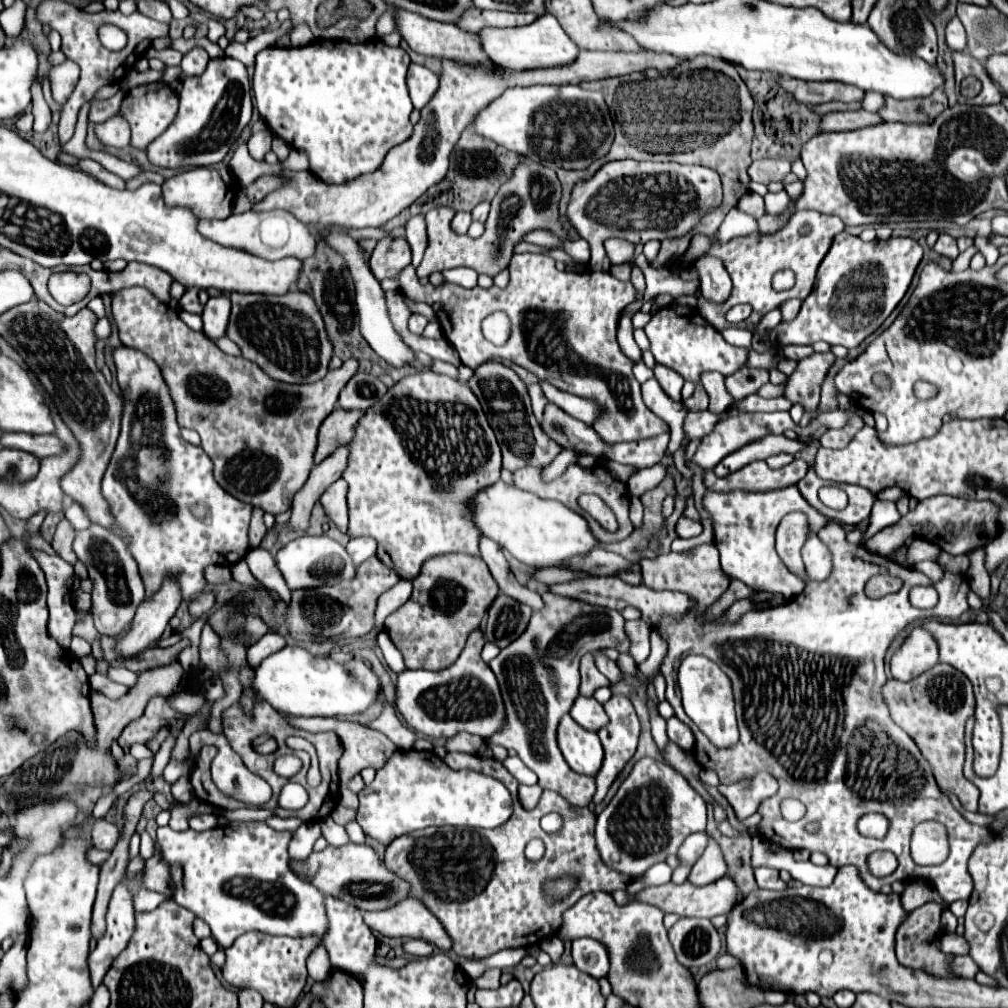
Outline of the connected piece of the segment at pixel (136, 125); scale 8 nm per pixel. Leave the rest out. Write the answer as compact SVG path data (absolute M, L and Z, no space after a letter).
M149 83L141 87L133 87L119 109L119 113L129 121L131 125L131 145L137 149L145 149L153 139L157 139L175 119L179 107L177 91L165 83Z

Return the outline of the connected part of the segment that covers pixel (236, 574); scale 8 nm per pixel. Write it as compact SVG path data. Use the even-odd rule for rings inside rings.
M245 561L235 563L235 565L231 567L231 575L233 575L233 579L239 581L241 585L247 585L247 587L253 587L253 589L259 587L259 581L251 575L251 571L249 571L249 567L247 567Z

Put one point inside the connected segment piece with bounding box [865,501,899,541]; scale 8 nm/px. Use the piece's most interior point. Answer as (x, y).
(884, 513)

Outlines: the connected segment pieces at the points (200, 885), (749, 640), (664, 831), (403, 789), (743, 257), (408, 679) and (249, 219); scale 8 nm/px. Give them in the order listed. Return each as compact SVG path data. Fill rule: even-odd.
M263 821L249 823L229 823L227 827L217 827L213 831L171 831L169 827L157 829L157 839L161 843L161 855L169 865L173 879L173 899L177 905L189 909L199 919L203 919L213 933L213 939L223 947L231 947L233 941L247 931L261 931L271 935L305 937L319 935L327 931L327 917L323 911L323 895L303 879L299 879L289 867L289 841L293 831L275 831Z
M829 523L819 529L817 537L825 541L833 553L833 575L821 583L807 579L805 591L789 605L749 611L735 625L719 625L717 621L707 625L697 623L703 609L719 599L729 587L729 575L721 569L719 551L713 543L703 543L683 553L661 553L655 559L641 561L643 583L647 583L647 587L683 591L699 601L697 611L689 613L683 621L671 623L669 619L663 619L659 623L659 631L669 643L669 653L665 655L661 669L667 679L667 701L671 703L675 717L689 725L681 707L681 697L675 693L675 667L677 661L691 651L709 657L731 679L741 737L733 747L717 749L699 729L691 727L697 739L695 759L701 767L715 769L721 783L735 783L761 769L769 771L779 781L779 795L765 799L759 807L759 813L763 815L763 837L769 843L787 849L821 851L829 857L833 867L855 865L865 885L875 893L879 893L883 885L895 881L925 877L947 903L969 899L973 879L967 871L967 859L979 843L993 841L993 835L987 827L969 823L953 807L951 799L939 791L929 763L923 759L913 739L889 719L889 711L887 725L877 725L877 721L873 721L879 719L879 713L875 713L877 709L871 699L877 679L875 661L883 661L883 655L899 633L919 619L961 617L969 609L969 579L945 571L941 581L931 581L917 569L869 553L863 545L849 543L847 533L839 523ZM877 573L901 577L903 587L893 595L869 599L863 593L863 587L869 577ZM919 585L935 587L939 593L939 601L933 609L917 609L911 605L909 591ZM785 797L803 801L807 813L801 821L787 823L781 817L779 801ZM871 811L883 813L889 819L885 839L869 839L857 831L855 819L861 819ZM809 821L821 825L815 835L805 831ZM923 821L939 821L947 829L949 859L941 865L919 867L909 855L913 827ZM879 849L895 853L899 861L895 873L883 879L873 877L867 869L867 855Z
M643 757L633 765L631 773L621 783L611 803L597 815L597 849L609 867L629 877L639 877L655 863L665 861L669 855L677 855L685 837L689 837L695 831L705 831L705 821L705 801L689 785L689 781L671 765L651 757Z
M397 749L385 767L377 771L375 781L359 793L357 823L367 837L389 845L393 839L429 825L493 829L503 825L511 817L511 811L511 795L501 781L469 769L453 771L433 751Z
M799 211L799 213L795 213L791 217L791 223L785 229L781 229L781 231L777 231L773 235L757 233L757 235L749 235L749 237L731 239L725 245L713 245L709 255L717 255L717 257L723 259L723 263L725 263L725 267L729 271L729 277L733 281L733 289L731 289L731 295L729 295L727 303L707 303L707 299L699 297L699 303L697 303L699 313L719 331L729 329L729 327L739 327L739 329L753 331L755 325L763 319L763 315L769 313L771 309L781 307L783 301L793 299L793 297L803 299L805 295L811 293L817 267L823 261L823 257L827 255L835 235L839 235L843 229L845 229L845 225L843 225L843 221L839 217L823 215L823 213L817 213L817 211ZM803 225L809 225L809 229L811 229L807 235L799 235L799 229ZM781 269L791 269L795 273L795 277L797 277L795 285L791 289L787 289L787 291L775 291L773 283L771 283L773 275L777 271L781 271ZM737 303L749 303L753 307L753 313L743 323L731 325L731 323L725 321L725 313L727 313L729 307L733 307Z
M473 631L459 659L441 671L411 671L405 669L397 679L397 709L405 717L407 725L421 735L453 737L461 731L491 737L503 729L505 705L497 685L497 679L489 665L481 659L485 639L481 631Z
M245 211L241 215L231 215L229 219L223 221L203 219L199 221L199 233L219 245L235 247L269 261L277 261L283 257L297 257L305 261L317 251L317 239L311 235L309 227L287 211L263 211L263 213Z

